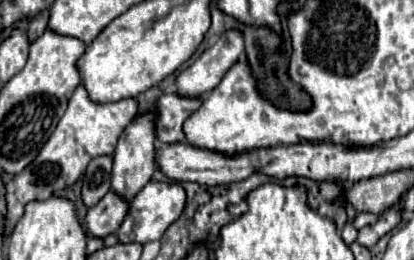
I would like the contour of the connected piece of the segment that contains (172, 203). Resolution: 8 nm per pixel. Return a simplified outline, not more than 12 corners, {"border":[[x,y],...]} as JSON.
{"border":[[150,181],[118,229],[122,243],[158,241],[182,215],[186,191]]}

